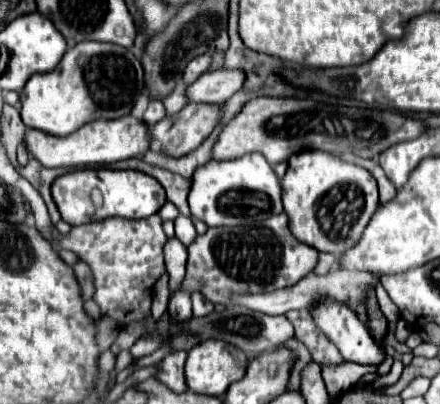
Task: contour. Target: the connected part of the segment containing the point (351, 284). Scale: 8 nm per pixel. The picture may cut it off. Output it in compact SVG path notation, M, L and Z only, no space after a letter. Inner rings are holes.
M333 268L325 276L317 276L317 274L311 272L307 278L299 280L295 286L281 288L281 290L275 290L275 292L269 292L269 294L247 294L247 296L235 294L233 304L239 304L239 306L251 308L251 310L259 310L259 312L265 312L265 314L285 314L289 310L299 310L299 308L309 310L309 308L313 308L315 304L319 304L323 300L333 300L333 302L341 302L341 304L349 306L357 314L357 318L365 324L365 328L369 330L369 318L367 318L367 310L365 310L365 300L367 300L367 292L375 290L377 282L379 282L377 274L371 274L371 272Z

